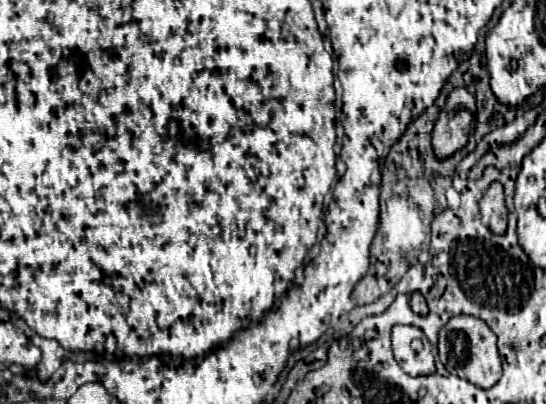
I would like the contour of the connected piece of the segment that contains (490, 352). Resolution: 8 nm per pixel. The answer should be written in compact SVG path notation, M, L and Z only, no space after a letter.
M456 315L452 317L438 335L438 351L440 351L440 361L450 373L456 373L462 379L468 379L470 383L478 387L492 387L498 377L502 375L500 367L500 355L496 349L496 335L492 329L478 317L472 315Z

